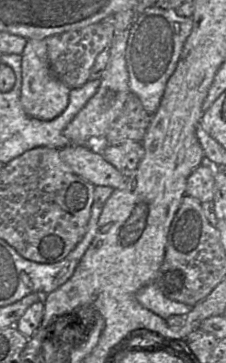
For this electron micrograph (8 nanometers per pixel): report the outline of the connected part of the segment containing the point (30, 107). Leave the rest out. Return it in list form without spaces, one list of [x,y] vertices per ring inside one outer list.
[[[27,39],[22,52],[22,86],[20,96],[25,112],[36,119],[53,119],[68,105],[70,89],[51,71],[46,39]]]

